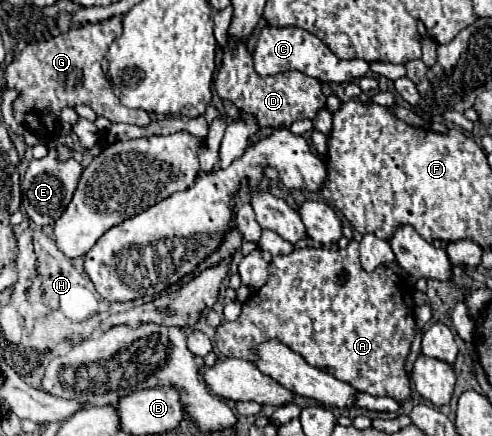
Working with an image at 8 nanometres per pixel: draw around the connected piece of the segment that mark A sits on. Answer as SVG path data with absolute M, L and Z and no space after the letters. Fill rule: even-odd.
M350 240L350 244L340 250L340 248L302 248L302 250L294 250L292 254L288 256L274 256L272 262L270 262L270 280L250 296L248 302L244 302L242 306L242 314L236 322L224 322L216 328L216 346L218 350L228 356L228 358L242 358L242 360L256 360L256 348L258 344L264 344L272 338L280 340L284 346L288 346L292 352L300 354L310 366L316 366L336 378L340 378L342 382L348 382L350 386L354 386L358 392L366 392L366 394L372 394L372 396L390 396L390 398L396 398L398 402L404 402L408 396L410 396L410 378L404 370L404 364L408 360L408 354L410 354L410 346L412 346L412 340L416 336L416 318L414 318L414 300L412 300L412 292L408 290L408 284L396 276L390 268L386 266L380 266L376 268L374 272L366 272L362 266L360 266L360 260L358 260L358 242L356 240ZM344 276L344 282L340 284L338 278Z

